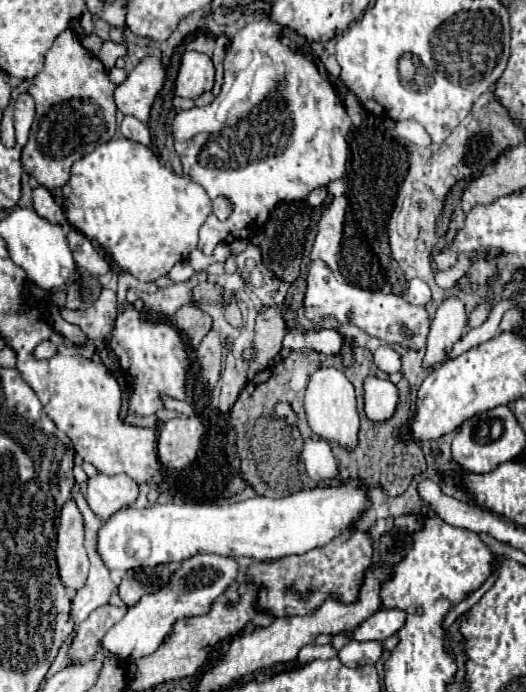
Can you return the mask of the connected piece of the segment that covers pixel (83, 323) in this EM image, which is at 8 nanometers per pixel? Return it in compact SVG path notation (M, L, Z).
M102 288L98 300L90 308L78 312L62 312L62 318L70 324L80 326L88 336L88 344L104 346L110 340L116 320L116 292Z

